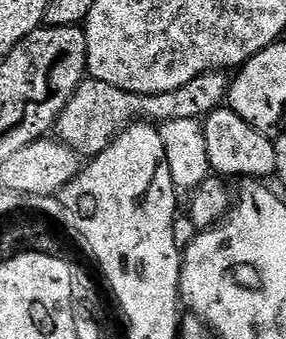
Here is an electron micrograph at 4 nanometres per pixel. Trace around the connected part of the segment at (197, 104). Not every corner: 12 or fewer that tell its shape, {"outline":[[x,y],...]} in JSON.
{"outline":[[225,71],[137,96],[86,78],[56,136],[93,158],[135,121],[202,120],[227,103]]}

